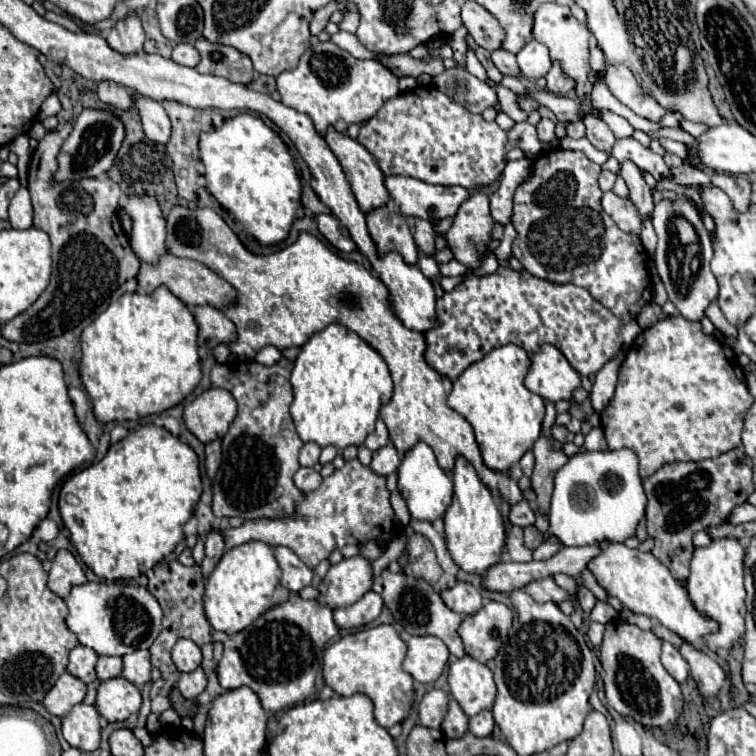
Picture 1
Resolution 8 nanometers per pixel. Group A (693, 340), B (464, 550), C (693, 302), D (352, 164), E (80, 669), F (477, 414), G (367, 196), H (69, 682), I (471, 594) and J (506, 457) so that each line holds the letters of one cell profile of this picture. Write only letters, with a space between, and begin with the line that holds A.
A
B
C
D G
E
F J
H
I

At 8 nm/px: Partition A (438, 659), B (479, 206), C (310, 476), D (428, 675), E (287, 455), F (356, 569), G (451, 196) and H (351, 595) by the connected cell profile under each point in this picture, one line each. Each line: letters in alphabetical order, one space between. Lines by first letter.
A D
B
C
E
F H
G

